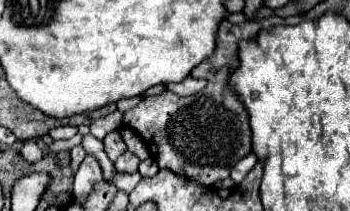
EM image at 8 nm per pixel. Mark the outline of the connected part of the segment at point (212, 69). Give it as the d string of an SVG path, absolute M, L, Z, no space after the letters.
M264 17L238 25L232 25L228 19L222 19L216 33L214 53L192 69L194 77L202 77L208 81L206 89L192 97L180 97L174 93L146 97L136 107L124 113L124 125L142 137L160 169L170 169L172 173L192 179L204 187L212 187L216 181L226 179L230 175L230 169L252 149L248 113L244 111L240 99L236 99L236 95L232 95L232 89L226 85L228 73L236 65L238 41L256 37L260 29L268 29L272 27L272 23L294 25L302 19L306 17Z

